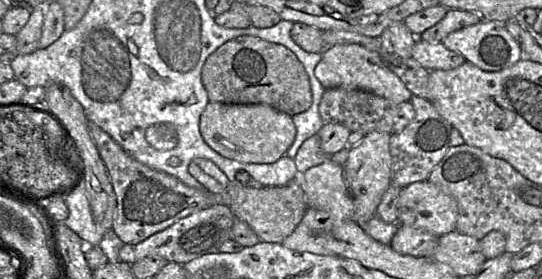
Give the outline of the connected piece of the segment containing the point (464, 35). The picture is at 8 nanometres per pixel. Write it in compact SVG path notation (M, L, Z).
M482 19L475 25L450 33L441 43L447 49L460 53L466 61L488 72L498 72L506 69L524 57L519 43L507 31L504 23L495 21Z

